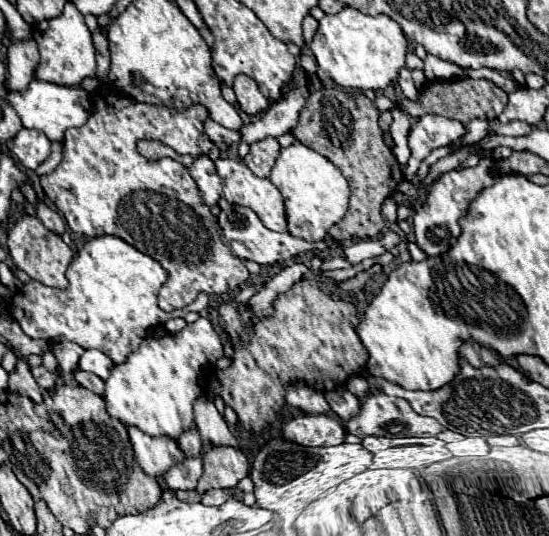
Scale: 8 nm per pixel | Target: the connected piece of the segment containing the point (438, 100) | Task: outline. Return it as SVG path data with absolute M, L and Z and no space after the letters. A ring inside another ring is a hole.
M462 77L462 79L450 79L450 81L428 81L426 87L420 91L420 97L416 101L410 101L410 99L402 97L400 107L402 107L404 113L408 113L414 119L418 119L422 115L428 115L428 113L434 113L434 115L442 115L442 117L450 117L450 119L458 119L462 123L468 123L476 117L488 117L488 119L498 117L504 111L506 103L508 103L508 95L498 85L492 85L490 81ZM482 85L490 87L492 97L488 93L484 97Z

